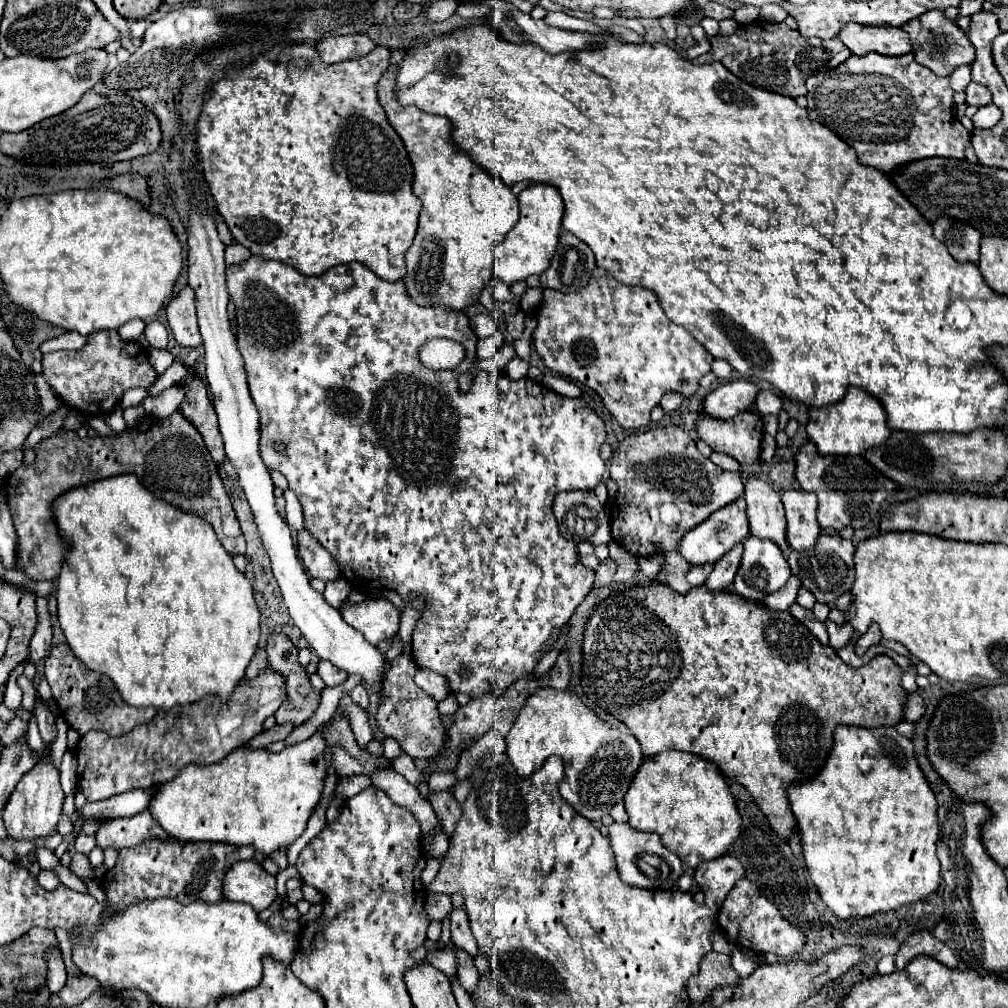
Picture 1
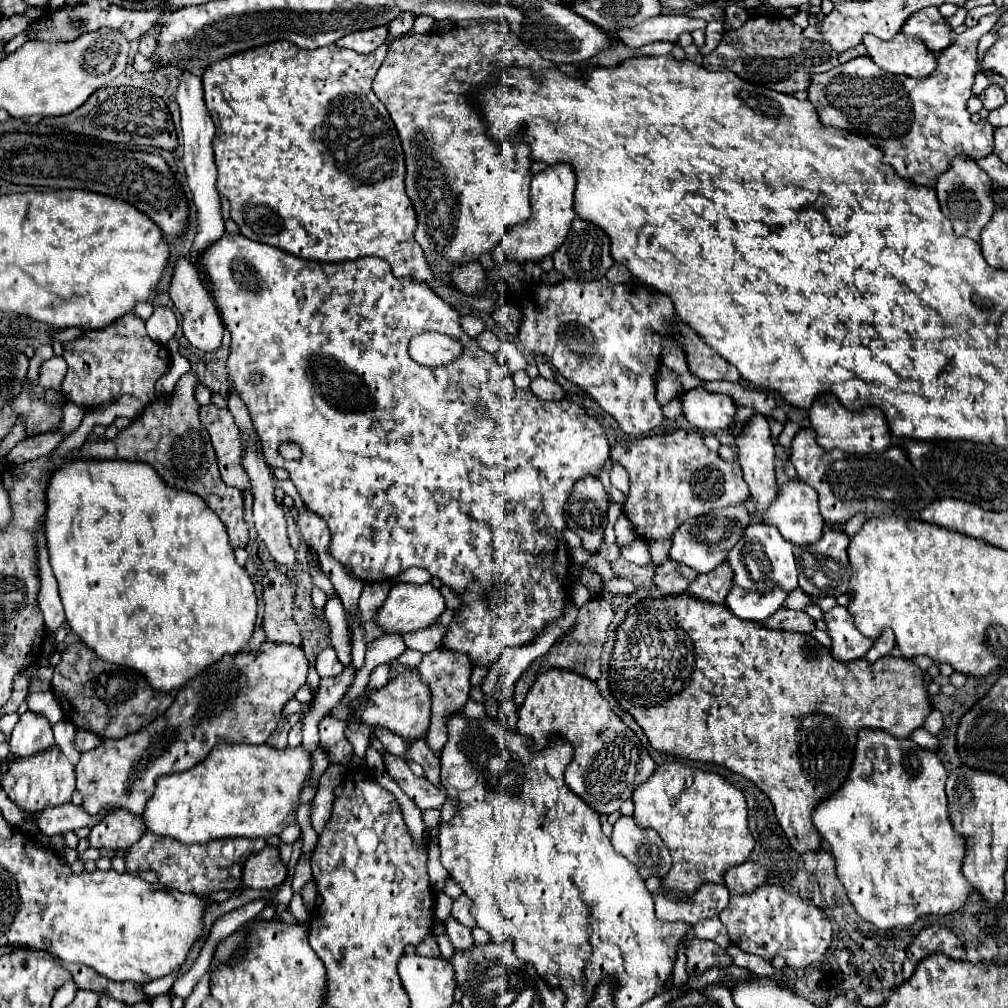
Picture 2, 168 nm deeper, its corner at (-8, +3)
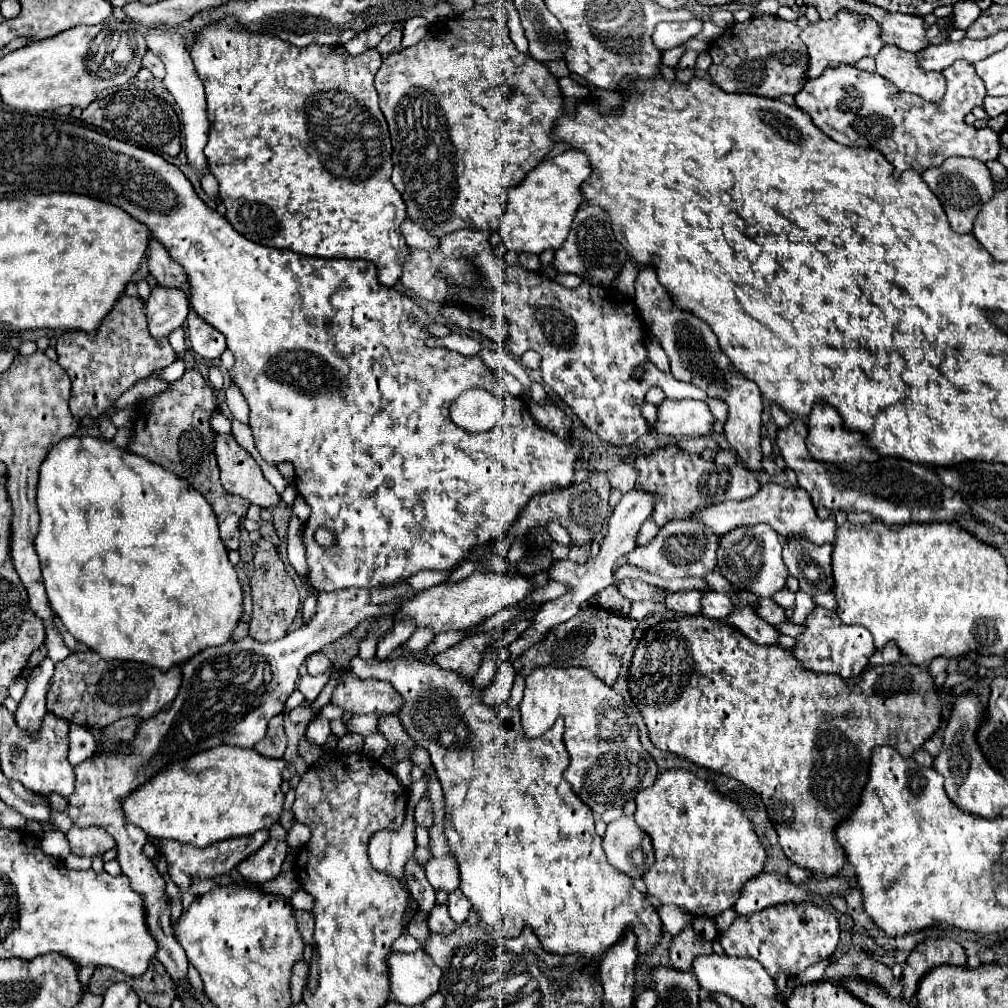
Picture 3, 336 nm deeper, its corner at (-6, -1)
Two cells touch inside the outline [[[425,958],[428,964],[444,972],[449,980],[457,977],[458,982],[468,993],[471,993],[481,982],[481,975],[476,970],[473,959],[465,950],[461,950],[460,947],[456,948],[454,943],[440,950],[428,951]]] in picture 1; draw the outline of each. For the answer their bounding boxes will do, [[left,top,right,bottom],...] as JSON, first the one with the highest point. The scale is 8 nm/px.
[[425,943,457,980],[456,947,481,993]]

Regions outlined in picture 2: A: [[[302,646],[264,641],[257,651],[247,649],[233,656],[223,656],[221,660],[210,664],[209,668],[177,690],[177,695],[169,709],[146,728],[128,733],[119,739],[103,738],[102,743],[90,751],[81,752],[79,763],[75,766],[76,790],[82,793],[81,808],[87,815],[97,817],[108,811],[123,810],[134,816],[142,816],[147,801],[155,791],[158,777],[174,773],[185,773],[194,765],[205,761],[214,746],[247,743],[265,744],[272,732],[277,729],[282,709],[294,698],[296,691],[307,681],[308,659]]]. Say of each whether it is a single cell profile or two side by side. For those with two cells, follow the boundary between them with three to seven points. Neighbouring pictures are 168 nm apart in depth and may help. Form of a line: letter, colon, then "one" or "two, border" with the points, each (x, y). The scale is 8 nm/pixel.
A: one

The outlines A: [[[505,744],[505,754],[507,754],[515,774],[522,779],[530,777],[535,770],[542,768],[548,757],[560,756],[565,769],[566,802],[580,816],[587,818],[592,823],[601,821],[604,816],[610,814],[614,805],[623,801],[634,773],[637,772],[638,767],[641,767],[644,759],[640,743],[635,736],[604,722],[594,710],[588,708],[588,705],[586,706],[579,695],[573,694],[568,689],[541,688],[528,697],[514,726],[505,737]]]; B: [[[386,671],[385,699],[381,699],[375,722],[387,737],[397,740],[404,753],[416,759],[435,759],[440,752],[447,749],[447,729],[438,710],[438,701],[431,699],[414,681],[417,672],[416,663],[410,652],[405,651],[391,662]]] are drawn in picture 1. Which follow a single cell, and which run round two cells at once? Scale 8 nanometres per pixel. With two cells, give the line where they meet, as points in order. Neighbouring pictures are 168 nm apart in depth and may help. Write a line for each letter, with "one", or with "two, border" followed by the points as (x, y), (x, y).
A: one
B: one

